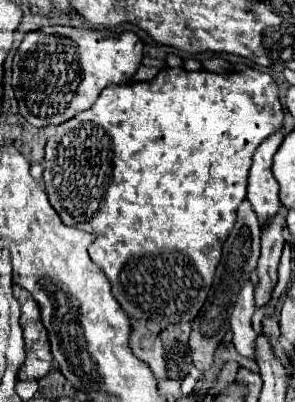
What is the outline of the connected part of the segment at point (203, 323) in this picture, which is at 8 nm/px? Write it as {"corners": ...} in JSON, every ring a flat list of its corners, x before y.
{"corners":[[244,199,236,213,236,225,222,245,222,259,216,267,216,277,210,287,208,299,206,299,204,307,200,309,200,313,196,315,196,319,192,321,190,351,192,351,192,359,194,359,194,365,200,371,200,375,206,375,208,369,212,367,214,353,216,353,222,337,230,329,230,317,232,317,238,293,250,281,250,273,256,271,258,259,260,259,260,221,252,209,252,203,248,199]]}

